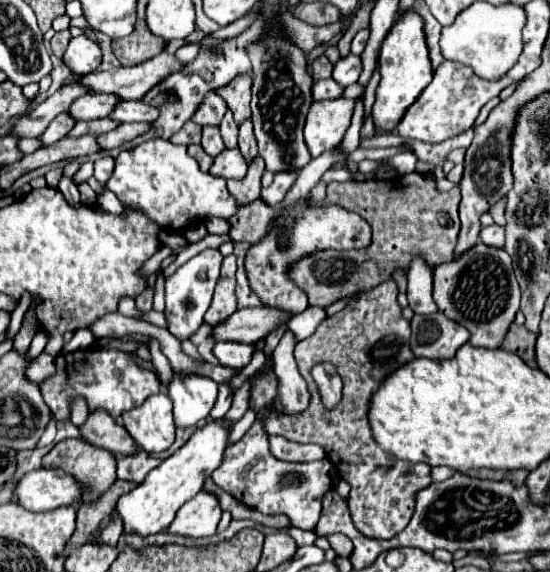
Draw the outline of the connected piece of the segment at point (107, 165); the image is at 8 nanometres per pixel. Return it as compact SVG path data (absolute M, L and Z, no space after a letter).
M102 156L94 162L94 178L102 184L110 178L112 170L114 170L114 158L112 156Z

